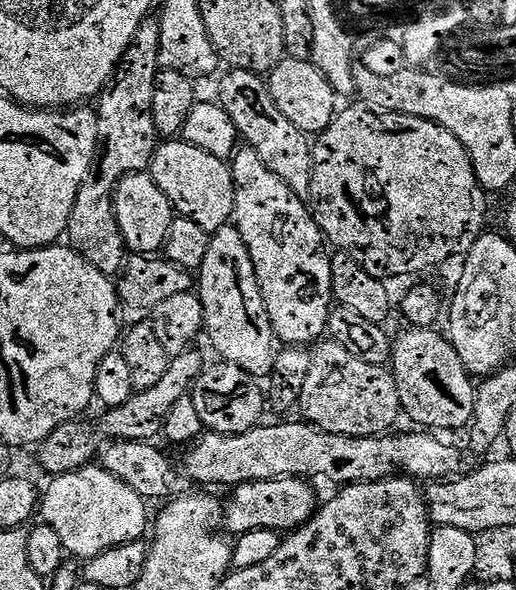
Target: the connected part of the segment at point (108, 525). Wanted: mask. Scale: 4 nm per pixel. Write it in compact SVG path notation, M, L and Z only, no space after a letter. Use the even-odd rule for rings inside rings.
M88 464L71 473L56 475L49 481L51 482L47 494L45 492L45 502L51 505L51 515L45 518L45 522L57 532L63 549L68 555L71 553L80 560L86 560L115 546L140 541L146 526L148 529L149 518L147 522L142 497L99 464Z

